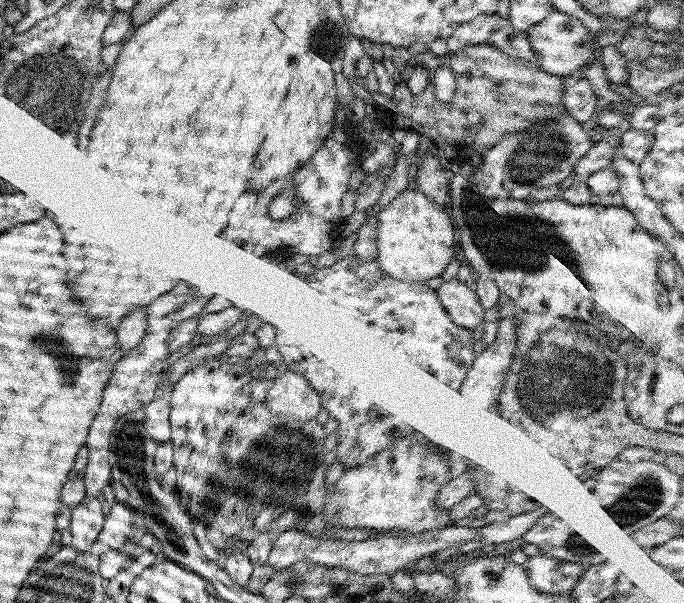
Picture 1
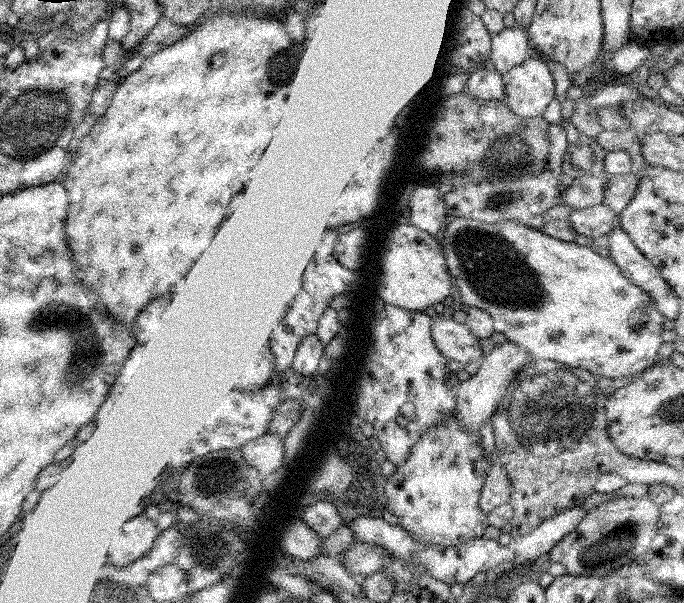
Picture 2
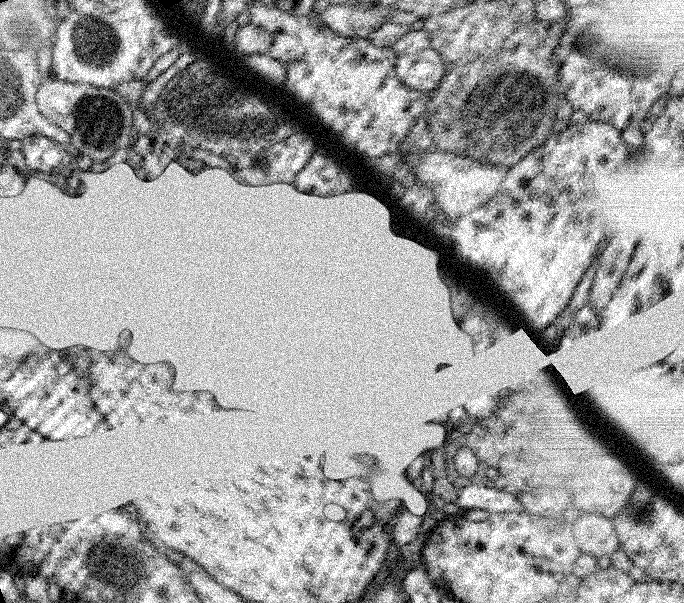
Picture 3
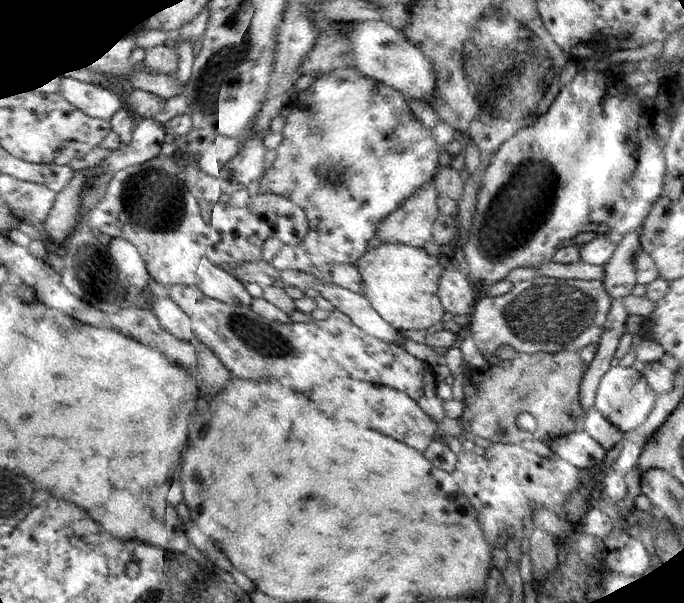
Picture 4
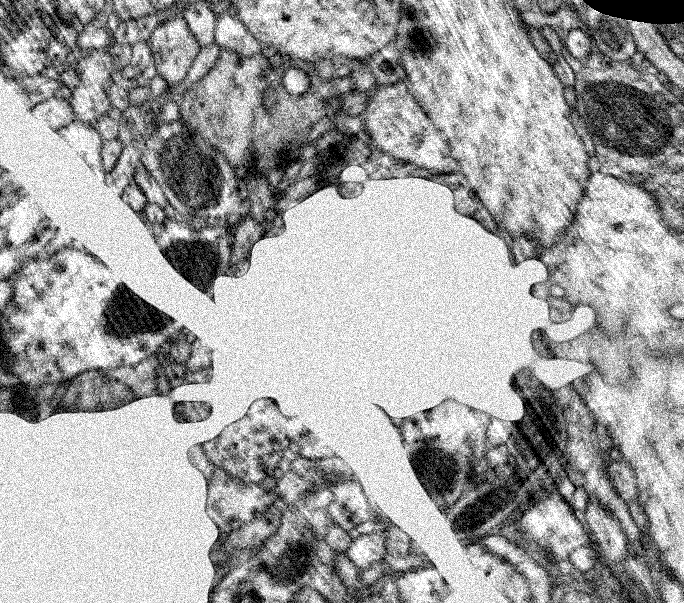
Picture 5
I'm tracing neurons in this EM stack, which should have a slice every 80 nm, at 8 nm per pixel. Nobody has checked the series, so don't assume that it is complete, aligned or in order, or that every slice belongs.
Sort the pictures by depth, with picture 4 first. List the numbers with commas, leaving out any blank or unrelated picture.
4, 5, 1, 2, 3

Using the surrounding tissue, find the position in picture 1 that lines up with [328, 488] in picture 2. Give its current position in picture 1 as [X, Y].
[269, 505]

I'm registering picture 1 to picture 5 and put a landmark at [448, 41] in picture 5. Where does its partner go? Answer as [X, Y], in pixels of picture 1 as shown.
[305, 37]

